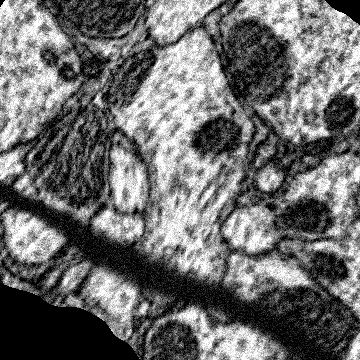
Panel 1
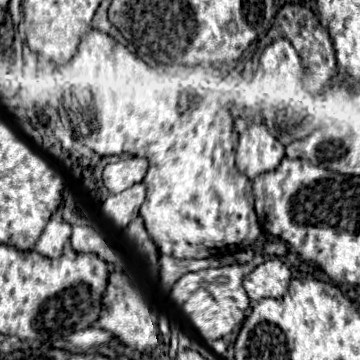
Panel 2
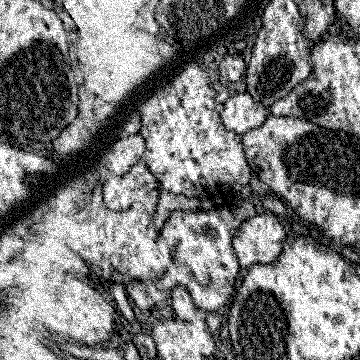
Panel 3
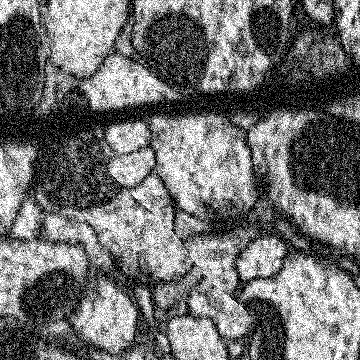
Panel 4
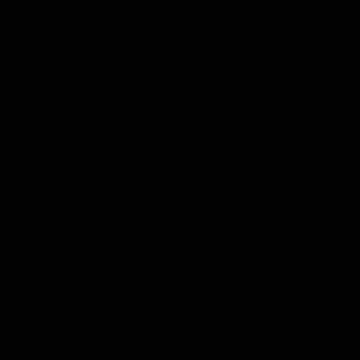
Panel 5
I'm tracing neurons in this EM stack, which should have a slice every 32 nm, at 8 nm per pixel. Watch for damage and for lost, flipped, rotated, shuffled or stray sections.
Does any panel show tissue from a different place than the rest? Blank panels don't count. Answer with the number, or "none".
none

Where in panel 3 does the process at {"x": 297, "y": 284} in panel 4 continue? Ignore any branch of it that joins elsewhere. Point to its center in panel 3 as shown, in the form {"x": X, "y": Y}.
{"x": 291, "y": 322}

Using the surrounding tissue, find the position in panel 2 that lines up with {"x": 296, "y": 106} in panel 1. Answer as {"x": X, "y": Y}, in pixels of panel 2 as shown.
{"x": 217, "y": 27}

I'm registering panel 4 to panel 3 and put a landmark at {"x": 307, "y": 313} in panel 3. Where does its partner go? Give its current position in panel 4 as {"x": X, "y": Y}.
{"x": 305, "y": 322}

